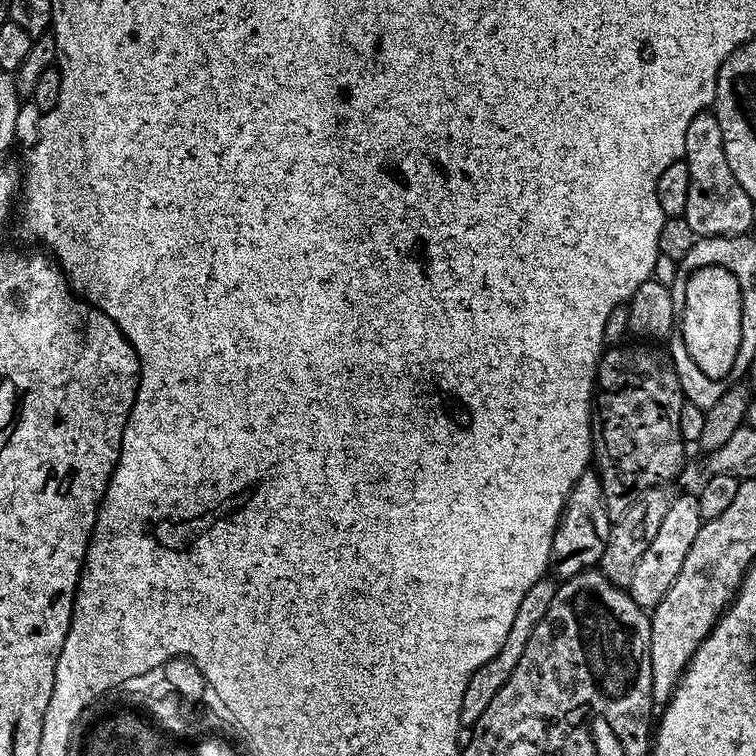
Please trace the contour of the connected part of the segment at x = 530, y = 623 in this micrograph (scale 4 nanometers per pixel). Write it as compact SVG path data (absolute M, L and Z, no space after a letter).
M545 578L534 582L534 586L530 586L530 590L526 590L526 598L522 598L522 603L518 606L518 615L514 617L514 626L510 626L510 634L506 634L506 642L502 642L502 650L498 650L498 654L494 654L494 658L490 658L490 662L486 662L486 666L478 666L478 670L474 670L474 674L466 686L466 694L462 694L461 725L476 724L478 718L482 718L482 710L486 710L486 706L490 706L494 694L498 694L498 690L502 690L502 686L506 686L510 674L514 674L514 666L518 666L518 658L522 658L522 650L526 650L526 642L530 642L530 634L534 634L534 626L538 626L538 622L542 622L546 610L550 610L550 606L554 602L558 584L555 579L552 579L553 581L551 579Z

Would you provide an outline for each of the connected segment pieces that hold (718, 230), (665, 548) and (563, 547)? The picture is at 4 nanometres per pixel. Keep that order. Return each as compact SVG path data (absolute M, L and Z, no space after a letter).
M705 110L699 112L690 122L686 130L686 150L684 151L684 163L690 170L690 194L686 198L686 210L683 218L696 232L697 237L706 236L743 236L749 231L752 224L752 208L754 201L742 190L738 178L734 178L734 170L730 170L730 162L726 162L726 146L722 146L722 129L718 126L718 118L715 111Z
M698 495L672 496L670 506L658 525L658 534L654 534L650 546L646 546L646 554L642 554L638 566L634 566L634 578L630 578L626 589L640 608L654 610L662 598L666 598L666 590L674 586L674 578L678 578L678 570L682 570L682 562L686 562L686 554L690 554L690 546L694 546L694 538L698 538L698 530L704 521L702 510L698 510Z
M595 470L583 472L570 490L568 502L564 506L564 512L556 527L552 543L551 571L553 573L556 571L557 577L567 578L576 576L579 572L595 569L606 550L606 542L613 523L613 517L608 515L599 472Z

